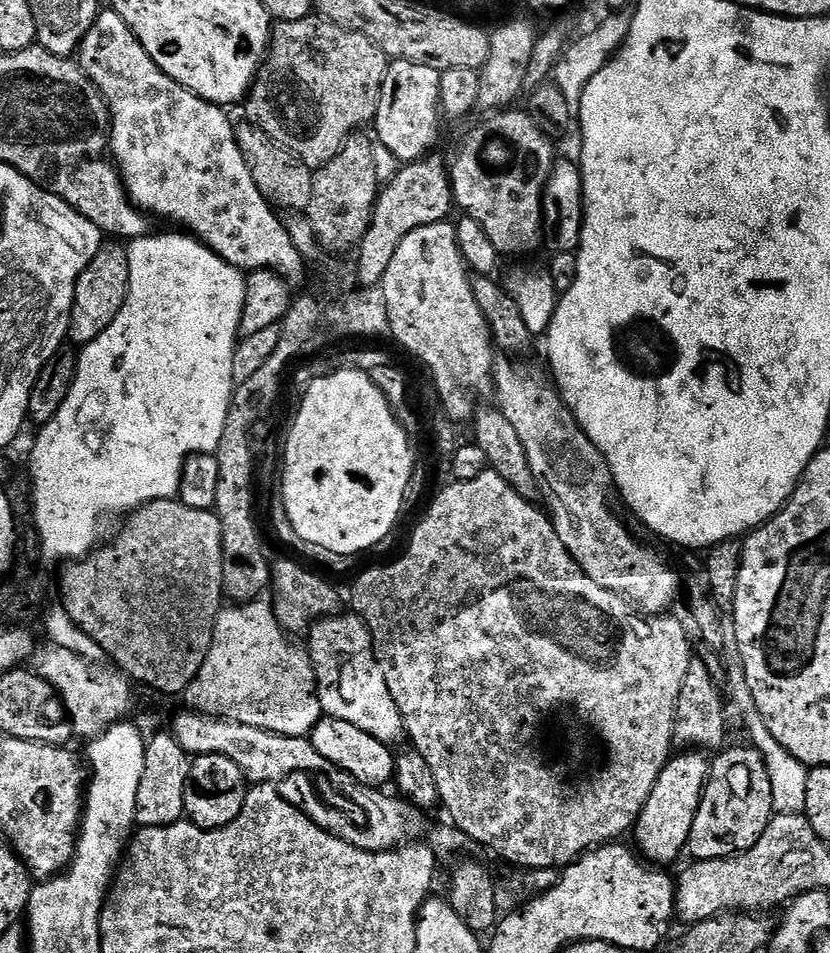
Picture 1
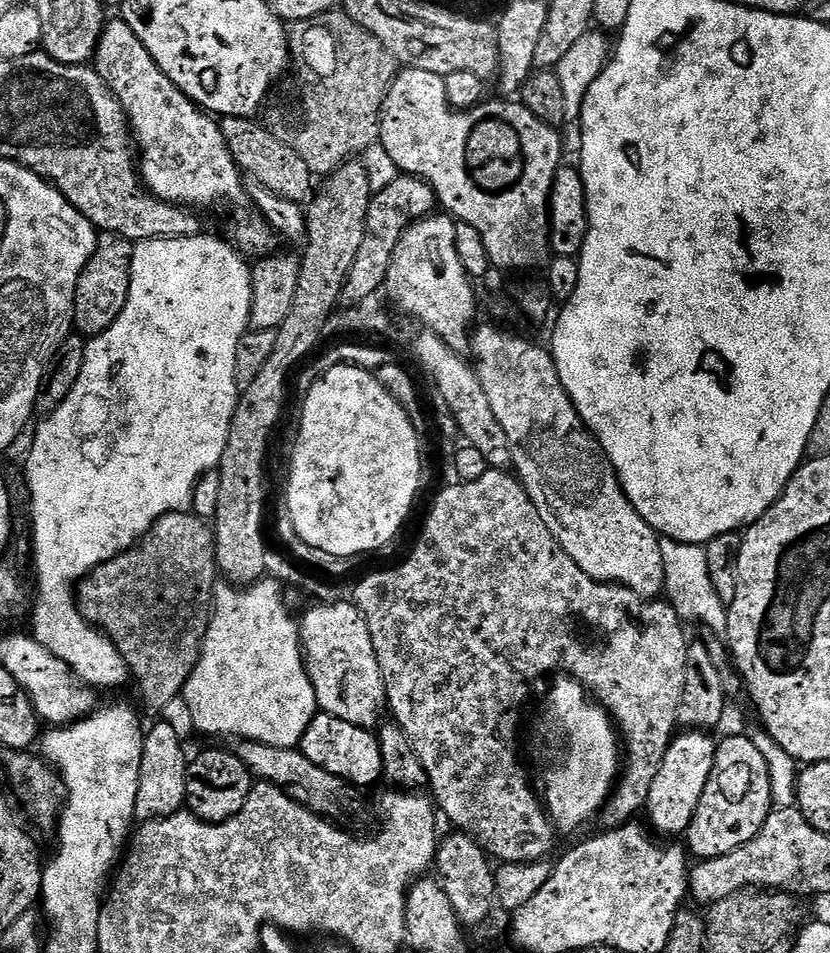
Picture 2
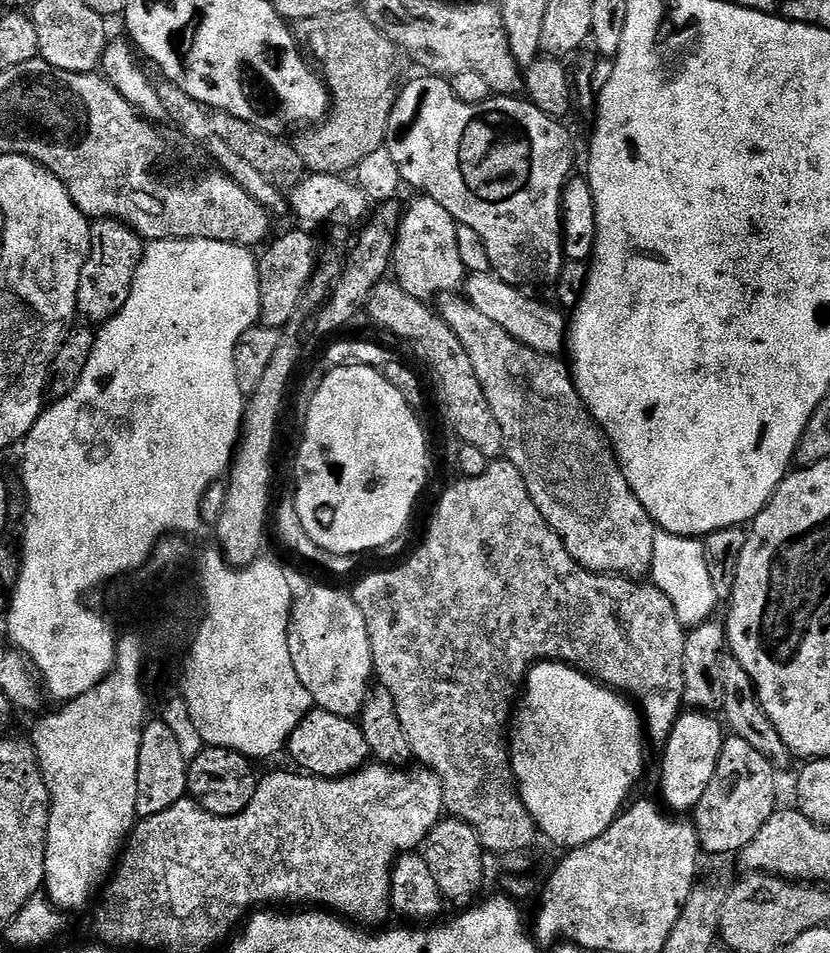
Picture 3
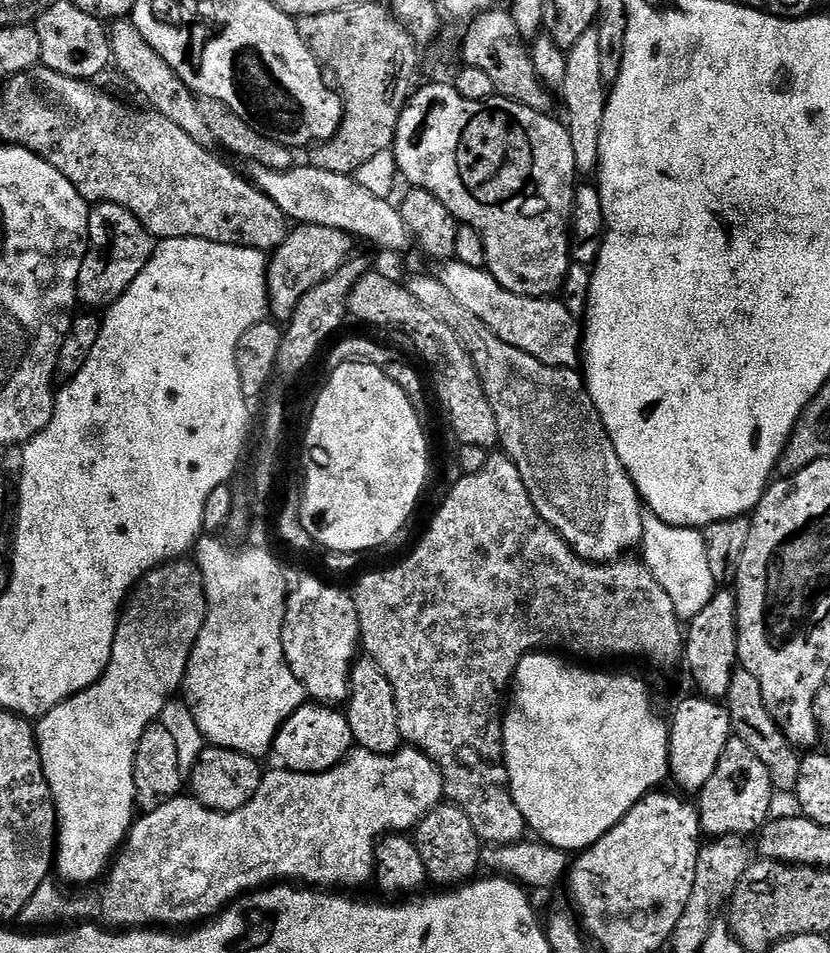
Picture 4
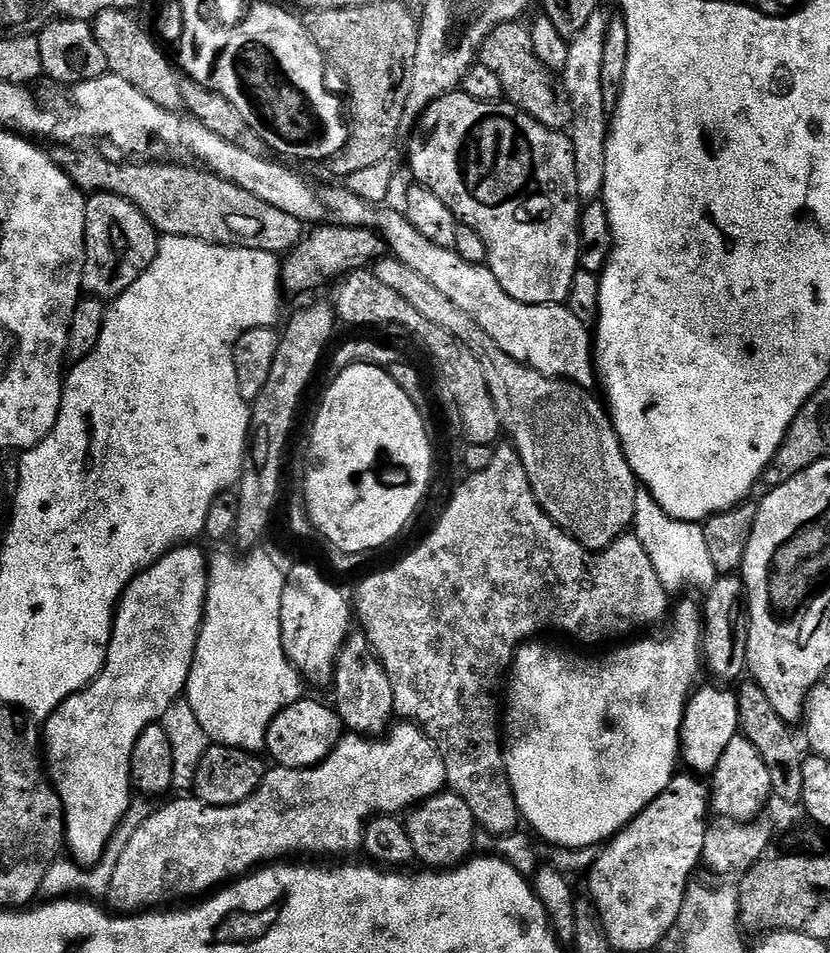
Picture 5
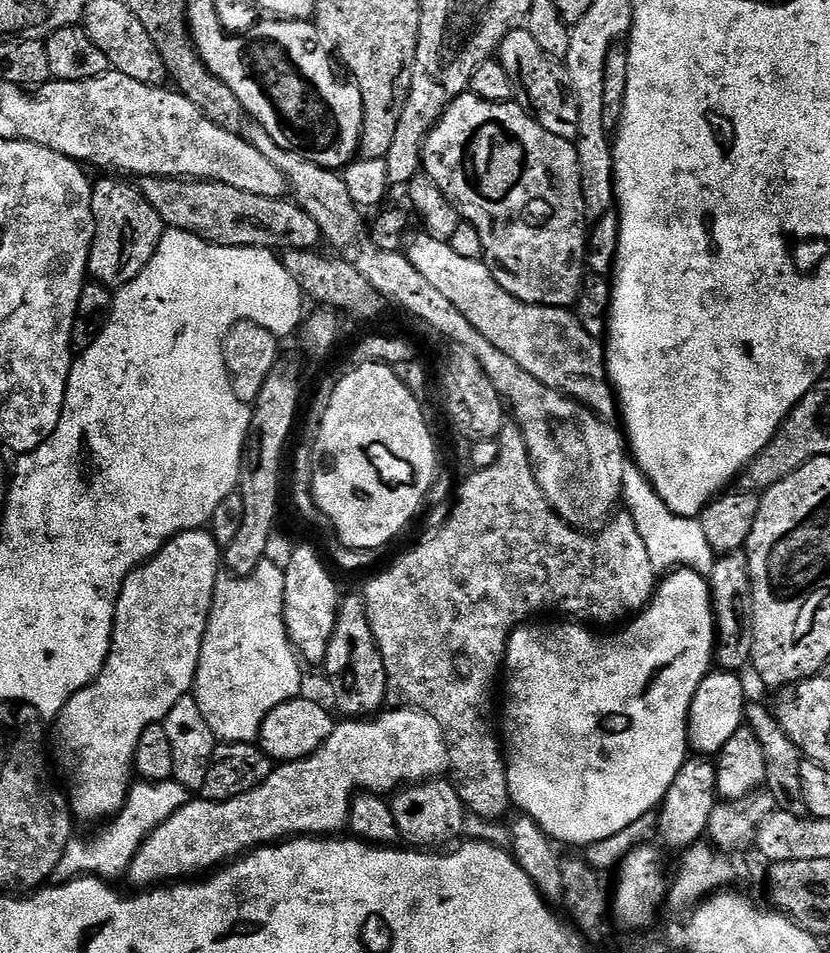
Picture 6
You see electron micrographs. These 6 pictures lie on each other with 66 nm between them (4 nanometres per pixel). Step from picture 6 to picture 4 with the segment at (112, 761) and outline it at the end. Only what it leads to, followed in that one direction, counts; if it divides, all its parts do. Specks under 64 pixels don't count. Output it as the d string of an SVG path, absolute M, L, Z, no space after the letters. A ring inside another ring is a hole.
M177 558L169 563L153 568L140 581L134 595L127 601L126 607L123 609L122 619L117 623L116 633L114 634L110 662L103 674L96 679L95 684L79 692L77 696L71 696L70 699L63 700L61 704L54 706L54 710L45 712L43 716L39 717L38 723L35 725L36 745L42 758L46 782L50 786L52 797L56 803L56 859L54 861L54 868L61 881L67 882L72 886L92 886L92 883L96 879L99 881L109 871L114 857L121 851L124 841L128 839L128 832L132 829L134 817L138 812L136 791L134 790L134 758L138 750L138 742L142 738L144 731L153 722L159 721L163 707L166 706L168 700L173 699L181 691L184 675L188 669L188 659L192 653L193 646L198 642L198 634L206 622L207 613L208 603L206 602L206 594L204 593L204 579L202 578L200 569L196 567L191 559Z

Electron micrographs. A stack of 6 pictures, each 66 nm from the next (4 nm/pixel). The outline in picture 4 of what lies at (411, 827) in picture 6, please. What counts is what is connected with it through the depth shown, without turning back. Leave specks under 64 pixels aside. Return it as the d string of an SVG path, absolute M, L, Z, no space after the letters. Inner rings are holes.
M441 802L434 810L427 812L414 829L414 839L433 885L459 886L471 881L479 873L476 871L481 871L480 835L474 830L474 822L470 822L467 814L451 802Z

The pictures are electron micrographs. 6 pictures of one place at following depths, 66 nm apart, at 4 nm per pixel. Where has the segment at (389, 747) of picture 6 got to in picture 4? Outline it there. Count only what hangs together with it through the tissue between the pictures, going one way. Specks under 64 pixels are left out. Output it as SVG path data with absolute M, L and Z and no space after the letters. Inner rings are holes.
M411 746L401 747L399 752L394 752L390 756L367 752L365 748L356 748L348 753L348 757L343 762L328 772L289 772L283 766L277 769L277 772L265 771L260 777L258 794L254 794L254 798L250 798L246 806L233 812L215 812L199 804L191 795L181 794L166 802L166 806L158 806L158 810L143 813L133 823L132 829L128 832L128 839L122 845L122 851L115 857L103 881L104 892L99 893L103 923L112 930L144 930L149 926L180 930L185 926L199 926L211 920L213 916L220 915L232 901L239 900L241 896L265 886L275 885L277 882L299 882L301 885L315 886L320 890L356 890L352 888L360 888L363 884L371 885L376 871L376 844L380 841L380 837L404 834L415 829L420 819L445 799L444 779L438 766L426 753Z

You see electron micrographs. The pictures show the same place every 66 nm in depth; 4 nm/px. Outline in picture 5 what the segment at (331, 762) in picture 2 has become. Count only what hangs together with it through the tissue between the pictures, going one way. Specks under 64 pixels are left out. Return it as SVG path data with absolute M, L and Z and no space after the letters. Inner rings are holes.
M301 698L284 708L270 722L264 748L281 768L312 768L332 753L342 735L340 717L335 707L319 704L316 700Z

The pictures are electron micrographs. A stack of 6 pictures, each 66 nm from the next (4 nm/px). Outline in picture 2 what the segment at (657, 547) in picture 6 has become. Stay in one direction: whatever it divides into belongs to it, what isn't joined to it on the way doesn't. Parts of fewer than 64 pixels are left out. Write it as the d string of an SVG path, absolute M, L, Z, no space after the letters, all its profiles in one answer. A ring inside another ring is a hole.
M661 539L662 562L664 563L663 595L667 603L680 615L681 621L689 625L702 624L703 629L716 636L727 637L728 609L714 591L710 582L710 566L706 566L706 550L699 544L683 544L677 540Z

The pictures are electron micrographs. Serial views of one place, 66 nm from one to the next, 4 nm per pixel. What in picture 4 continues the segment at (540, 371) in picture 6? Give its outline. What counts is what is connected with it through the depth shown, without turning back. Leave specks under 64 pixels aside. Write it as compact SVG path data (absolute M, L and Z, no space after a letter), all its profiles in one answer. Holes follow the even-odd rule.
M293 166L287 172L275 172L269 168L256 168L254 183L260 191L275 202L296 224L330 226L334 230L348 232L361 241L369 240L384 252L404 252L413 243L406 222L402 222L400 209L391 199L376 198L360 186L355 175L330 174L330 170L318 170L311 166ZM448 262L441 268L444 269L438 272L438 279L446 286L446 290L450 290L454 302L470 310L470 314L474 314L474 318L481 320L491 332L498 334L502 342L555 368L576 368L581 363L581 321L572 316L559 299L514 294L503 288L484 268L459 262Z

